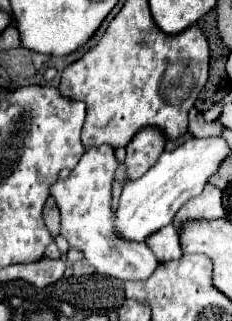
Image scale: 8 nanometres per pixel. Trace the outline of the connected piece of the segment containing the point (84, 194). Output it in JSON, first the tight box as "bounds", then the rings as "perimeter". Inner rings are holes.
{"bounds":[51,146,159,280],"perimeter":[[[111,146],[89,148],[79,164],[71,170],[65,180],[57,180],[51,186],[51,196],[55,198],[61,210],[61,236],[69,242],[69,246],[77,246],[83,250],[85,260],[95,266],[99,274],[113,276],[117,280],[147,280],[159,260],[149,250],[145,242],[119,240],[113,232],[113,210],[111,210],[111,182],[117,168],[115,154]]]}

